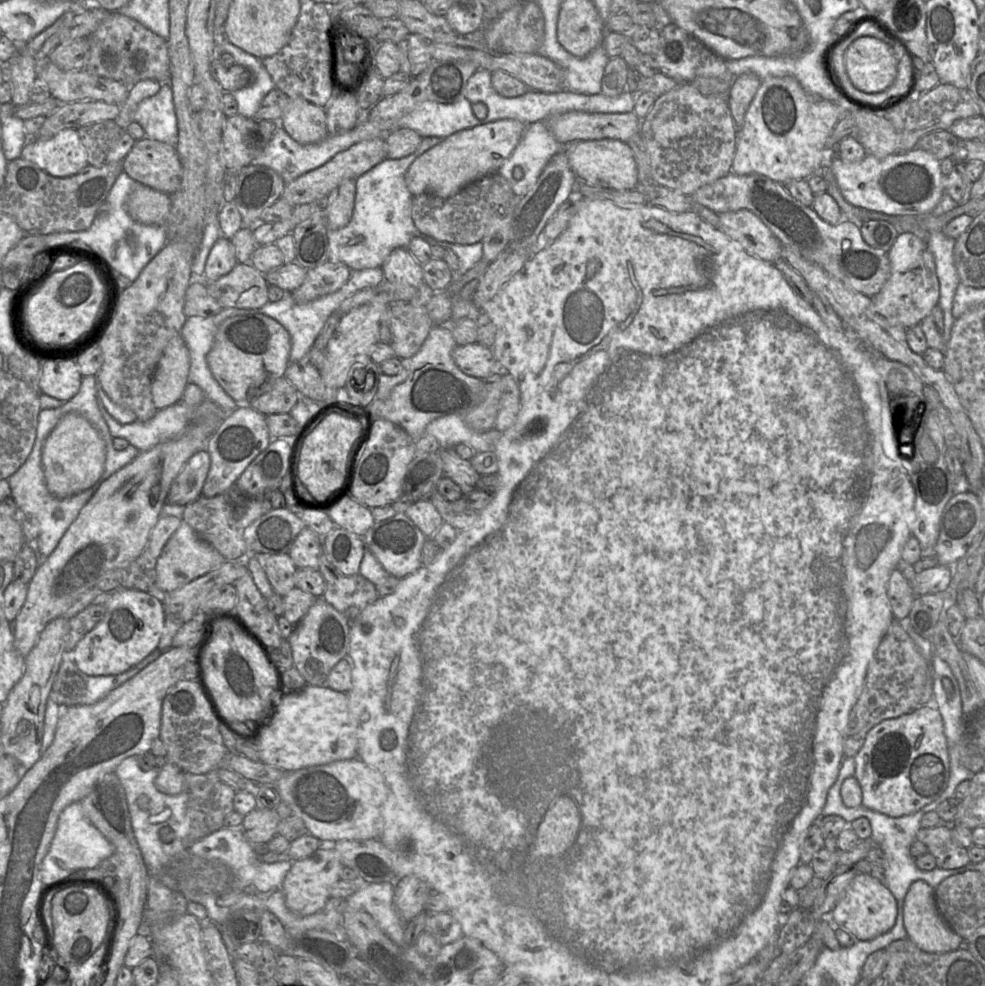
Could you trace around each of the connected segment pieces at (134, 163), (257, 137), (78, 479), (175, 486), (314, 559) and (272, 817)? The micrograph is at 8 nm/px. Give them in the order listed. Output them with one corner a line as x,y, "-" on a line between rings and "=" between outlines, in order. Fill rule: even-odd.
147,136
134,143
122,168
135,181
168,195
181,184
183,170
176,147
=
242,115
227,117
222,131
222,156
226,171
237,173
263,151
279,121
257,120
=
77,413
64,415
46,438
42,449
48,490
58,498
66,498
92,487
102,477
105,459
105,443
88,420
=
200,450
192,455
170,486
166,502
186,506
202,495
210,469
210,455
=
305,527
295,539
289,555
297,568
318,569
322,553
322,538
=
254,809
243,816
243,834
250,843
267,843
277,834
281,819
276,809

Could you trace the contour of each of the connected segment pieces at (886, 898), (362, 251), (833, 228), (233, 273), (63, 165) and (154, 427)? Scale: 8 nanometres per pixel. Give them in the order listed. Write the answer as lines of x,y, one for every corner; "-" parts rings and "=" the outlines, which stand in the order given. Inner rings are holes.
858,873
828,918
835,927
850,932
858,941
862,941
874,939
889,931
896,922
897,913
897,900
887,885
869,873
=
424,151
416,156
416,154
408,155
399,159
385,158
378,165
362,174
356,179
355,203
352,217
347,225
340,229
328,229
328,260
332,263
341,263
348,266
352,271
362,270
366,268
382,267
390,253
399,247
407,248
409,242
414,237
419,237
431,246
441,246
445,249
451,249
459,259
458,270
455,271
455,278
467,272
483,257
483,243
461,245
437,240
431,236
421,233
415,226
411,216
411,200
412,195
406,185
405,174
416,158
422,155
=
733,172
719,178
715,182
705,185
690,195
696,205
702,205
717,214
733,212
741,209
751,211
771,230
782,245
790,247
805,260
818,265
829,275
837,278
850,289
873,297
880,292
890,276
890,261
887,253
869,246
862,238
860,224
858,222
842,219
839,223
831,225
821,219
812,209
803,205
788,192
786,187
768,177
756,173
748,175
736,175
-
848,239
851,242
849,249
844,250
842,241
=
238,262
229,273
205,283
208,293
222,309
258,309
269,302
265,275
249,262
=
73,128
63,129
46,139
28,139
21,157
54,177
72,176
88,165
77,129
=
97,396
98,407
112,438
123,438
140,452
148,451
156,445
179,437
194,422
194,409
183,402
158,410
147,421
120,424
106,411

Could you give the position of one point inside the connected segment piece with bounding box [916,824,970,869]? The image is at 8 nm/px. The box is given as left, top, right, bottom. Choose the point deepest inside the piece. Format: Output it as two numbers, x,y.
949,854

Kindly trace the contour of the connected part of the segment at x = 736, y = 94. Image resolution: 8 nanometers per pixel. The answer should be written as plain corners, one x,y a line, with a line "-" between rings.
745,73
735,77
728,94
728,104
737,129
743,126
745,114
760,83
761,79
754,73

